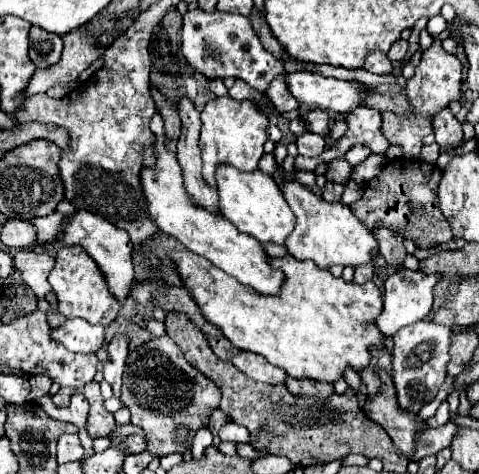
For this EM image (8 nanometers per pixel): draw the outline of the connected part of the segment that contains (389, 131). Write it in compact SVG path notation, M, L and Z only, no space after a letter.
M435 40L421 54L421 62L415 68L413 78L409 78L407 86L403 88L403 92L407 94L407 100L411 104L411 114L402 116L390 111L381 112L381 132L383 132L383 136L387 138L387 142L391 146L401 146L403 148L405 160L417 160L419 158L423 134L433 132L431 116L437 114L439 110L443 110L449 102L459 100L459 96L461 96L461 72L463 72L461 62L453 54L445 52L441 48L441 42Z

